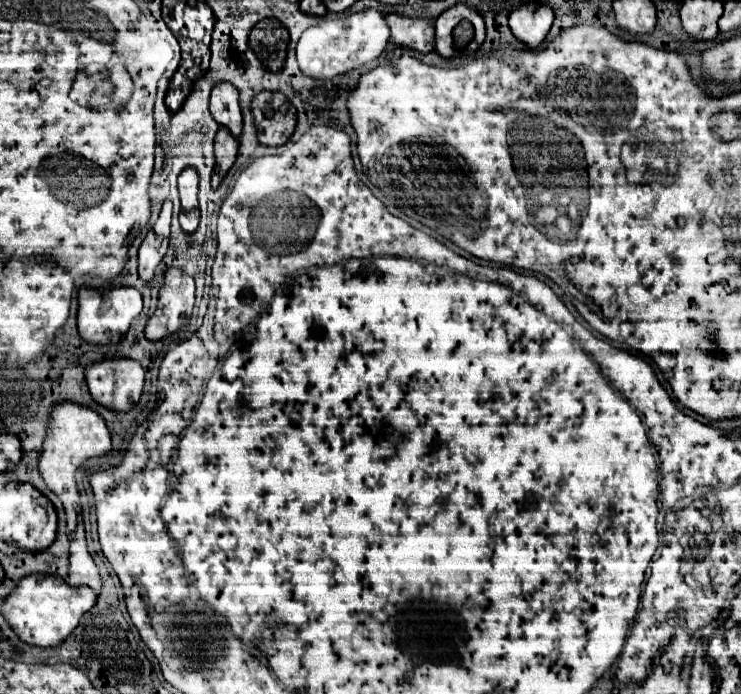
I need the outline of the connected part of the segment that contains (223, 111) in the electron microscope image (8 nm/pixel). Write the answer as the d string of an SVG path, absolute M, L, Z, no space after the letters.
M220 81L214 85L212 95L210 95L210 113L220 125L228 127L234 137L240 135L242 111L240 111L240 103L238 103L238 91L232 83Z

